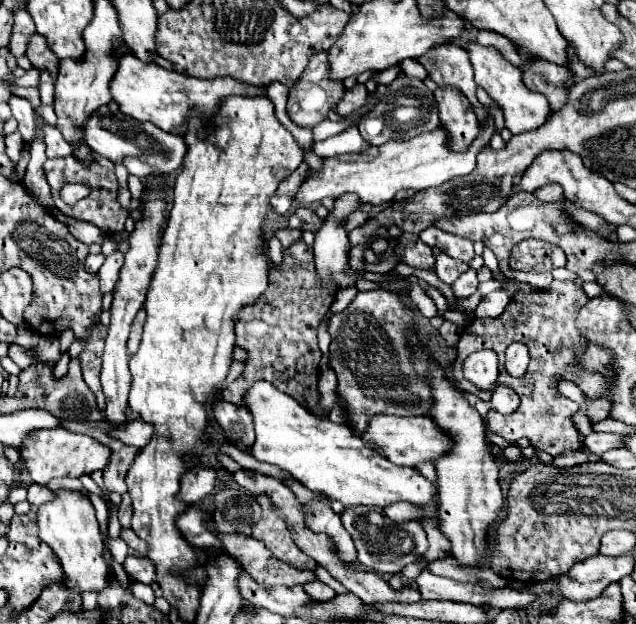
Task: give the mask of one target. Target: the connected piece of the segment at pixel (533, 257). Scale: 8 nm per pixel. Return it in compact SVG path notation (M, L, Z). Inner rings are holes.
M522 240L512 248L510 256L510 266L518 270L552 270L562 266L564 262L564 252L542 240Z

